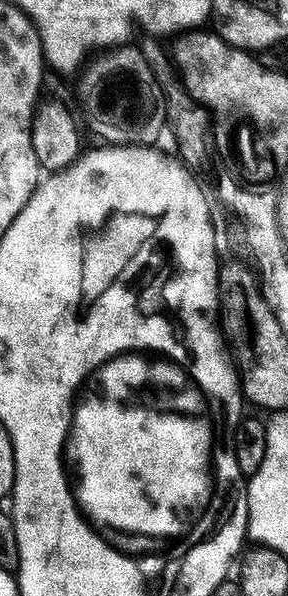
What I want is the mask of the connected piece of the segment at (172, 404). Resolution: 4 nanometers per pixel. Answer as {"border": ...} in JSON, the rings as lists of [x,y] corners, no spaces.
{"border":[[[136,352],[124,354],[120,357],[112,357],[97,368],[96,371],[84,382],[79,393],[79,400],[73,406],[73,420],[69,422],[69,435],[65,438],[65,451],[63,460],[68,472],[73,474],[74,496],[77,498],[77,506],[82,514],[98,530],[114,531],[111,536],[112,544],[130,555],[151,555],[161,545],[161,539],[169,539],[181,533],[188,534],[194,522],[205,512],[206,506],[213,492],[213,429],[215,425],[207,416],[207,401],[200,389],[189,380],[189,374],[180,365],[173,364],[168,359],[158,359],[153,355],[138,355]]]}

